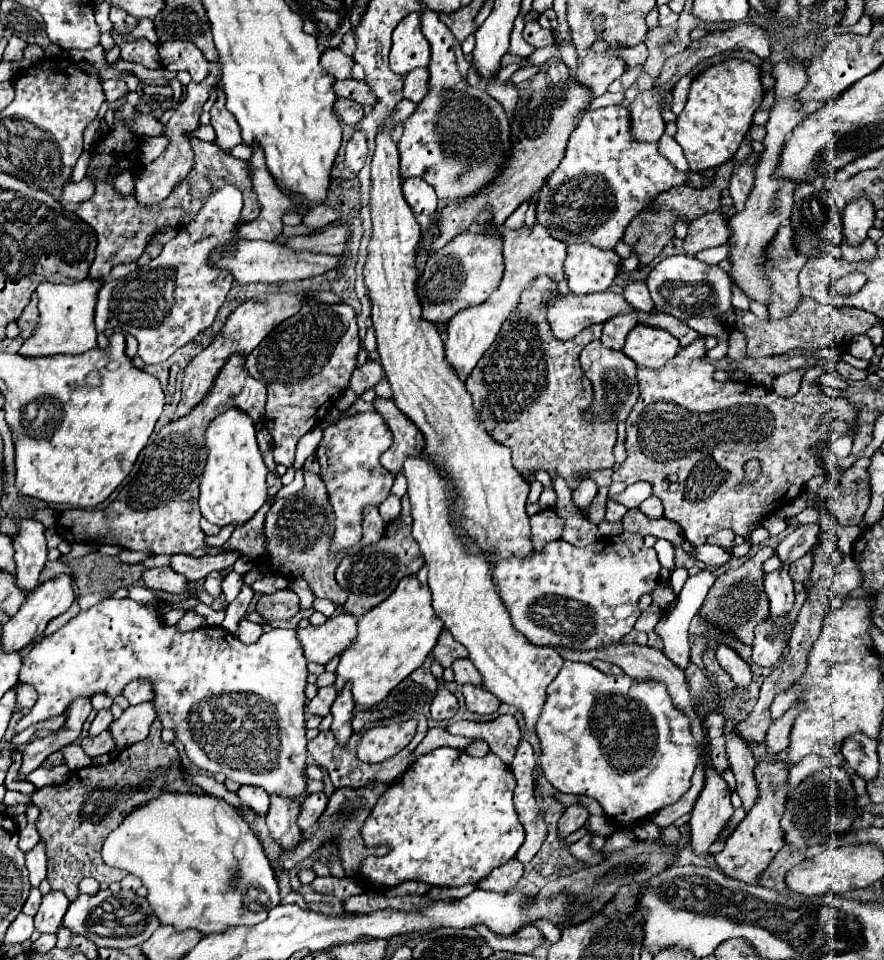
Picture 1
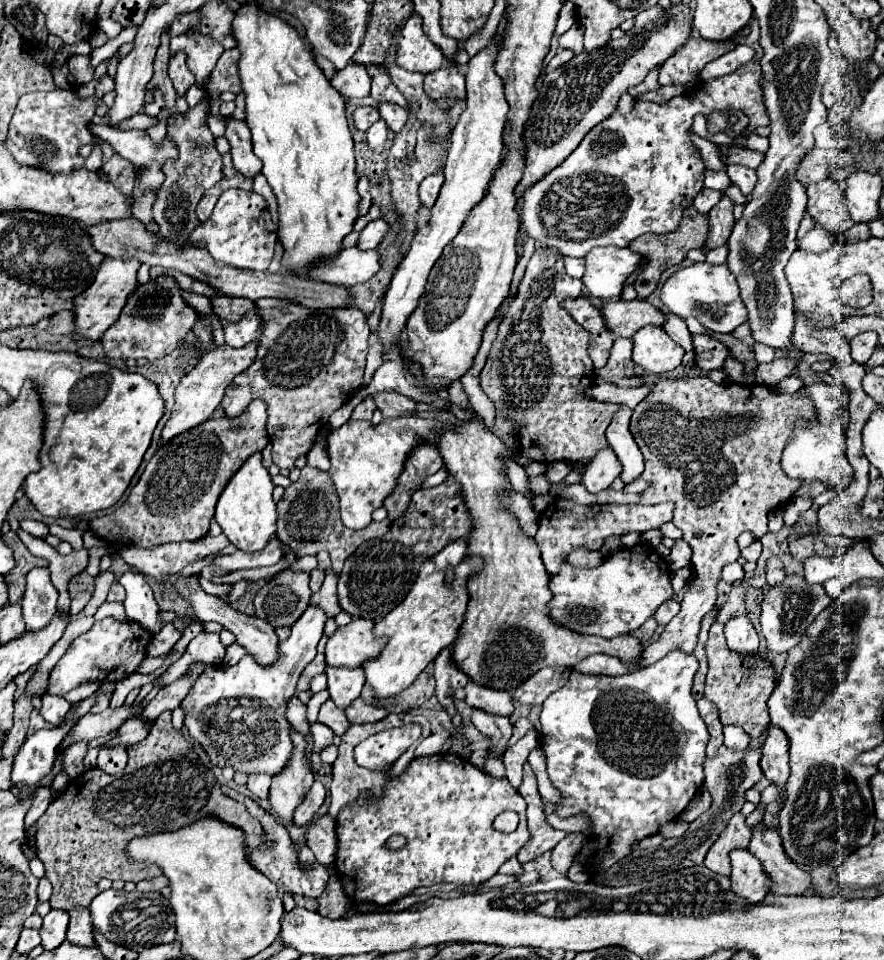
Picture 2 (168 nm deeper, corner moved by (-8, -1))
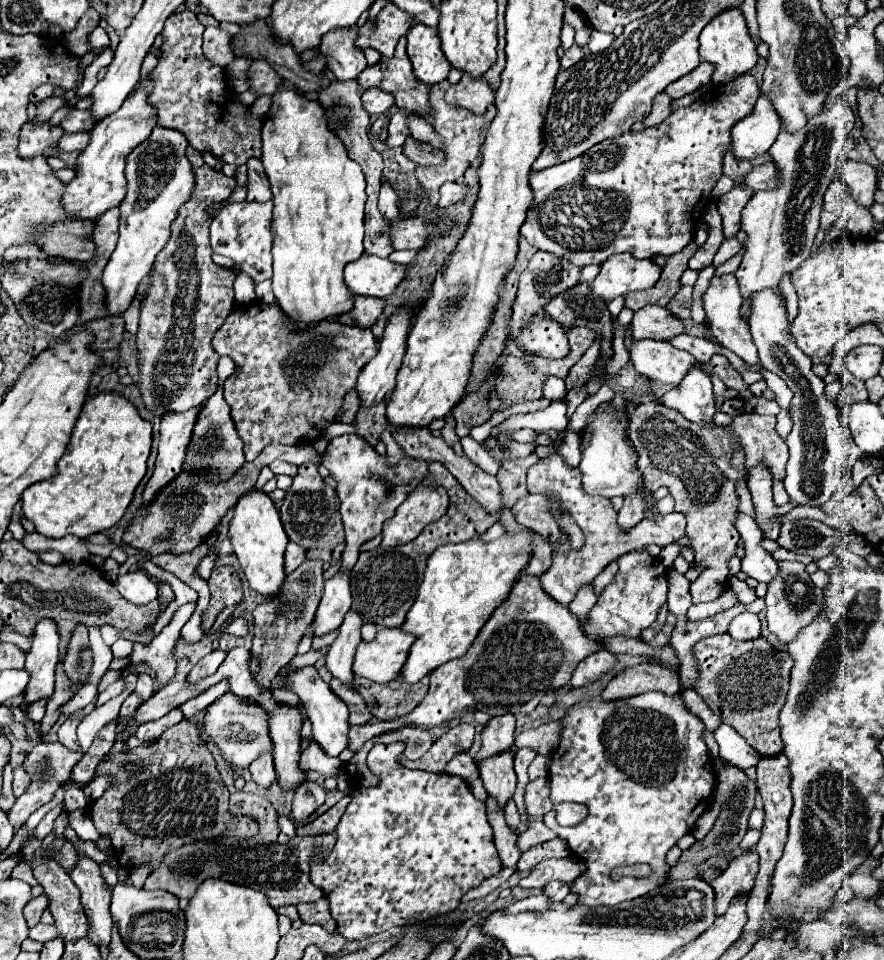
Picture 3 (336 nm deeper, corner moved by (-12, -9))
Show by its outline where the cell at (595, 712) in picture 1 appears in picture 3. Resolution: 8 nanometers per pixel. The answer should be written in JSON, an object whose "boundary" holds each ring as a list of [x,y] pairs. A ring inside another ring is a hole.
{"boundary":[[[651,690],[651,692],[643,692],[639,696],[629,696],[629,698],[619,698],[619,700],[603,700],[601,696],[587,696],[583,700],[579,700],[577,704],[569,706],[565,710],[565,716],[559,720],[561,722],[561,734],[559,734],[559,746],[557,750],[551,754],[551,766],[549,766],[549,784],[551,784],[551,802],[553,804],[561,804],[561,802],[581,802],[581,804],[587,804],[589,806],[589,816],[573,826],[573,828],[563,828],[557,824],[555,820],[555,810],[547,812],[543,816],[543,822],[563,840],[569,842],[569,848],[575,856],[583,858],[585,864],[587,864],[587,870],[585,874],[581,874],[577,880],[571,882],[571,890],[579,894],[579,902],[581,904],[589,904],[591,908],[593,906],[615,906],[619,902],[625,902],[625,900],[631,900],[631,898],[637,898],[637,896],[643,896],[647,892],[651,892],[651,888],[657,888],[667,872],[667,864],[665,864],[665,854],[667,850],[687,832],[693,830],[693,824],[695,820],[709,808],[709,798],[711,798],[711,790],[715,786],[715,774],[713,774],[713,768],[711,768],[711,758],[709,758],[709,752],[707,752],[707,746],[703,742],[703,720],[699,716],[695,716],[693,712],[687,710],[685,706],[685,700],[683,700],[683,694],[677,692],[673,696],[667,696],[659,690]],[[637,862],[645,862],[645,864],[651,864],[653,868],[653,874],[647,876],[647,878],[621,878],[621,880],[611,880],[611,870],[617,868],[617,866],[631,866],[631,864],[637,864]]]}

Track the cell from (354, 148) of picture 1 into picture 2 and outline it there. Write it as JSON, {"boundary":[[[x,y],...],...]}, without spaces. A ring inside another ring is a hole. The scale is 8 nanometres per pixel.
{"boundary":[[[377,120],[369,130],[367,130],[367,138],[369,138],[369,148],[373,152],[383,152],[385,150],[385,144],[387,144],[387,134],[389,134],[389,128],[385,124],[385,120]]]}

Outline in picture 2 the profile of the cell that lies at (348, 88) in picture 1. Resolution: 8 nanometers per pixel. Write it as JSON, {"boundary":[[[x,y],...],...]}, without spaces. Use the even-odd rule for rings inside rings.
{"boundary":[[[383,102],[379,106],[379,112],[381,112],[381,118],[389,124],[389,128],[397,134],[399,130],[403,130],[403,124],[407,122],[407,110],[397,106],[397,104],[389,104],[389,102]]]}

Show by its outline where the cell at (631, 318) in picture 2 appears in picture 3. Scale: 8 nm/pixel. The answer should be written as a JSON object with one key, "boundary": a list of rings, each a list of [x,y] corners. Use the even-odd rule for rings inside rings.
{"boundary":[[[645,306],[633,314],[631,322],[631,336],[635,341],[654,339],[669,341],[679,334],[683,334],[683,322],[675,318],[663,306]]]}

